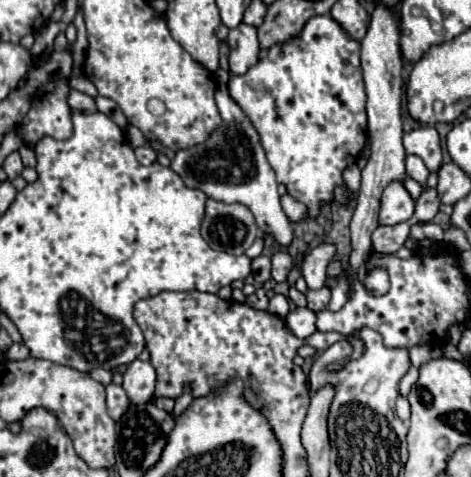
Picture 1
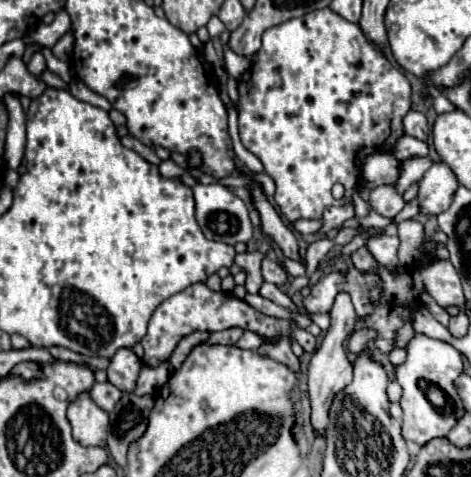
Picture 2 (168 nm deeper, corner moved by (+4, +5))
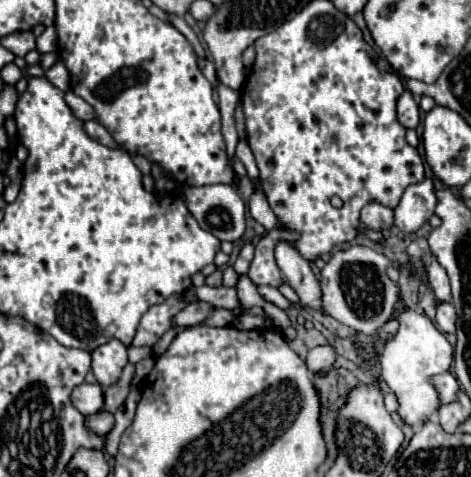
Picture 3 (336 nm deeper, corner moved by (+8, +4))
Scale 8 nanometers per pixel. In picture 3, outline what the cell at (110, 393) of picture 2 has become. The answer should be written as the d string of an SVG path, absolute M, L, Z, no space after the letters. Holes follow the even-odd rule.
M82 383L72 391L72 405L82 413L82 415L92 415L98 413L104 407L104 395L100 385L88 385Z

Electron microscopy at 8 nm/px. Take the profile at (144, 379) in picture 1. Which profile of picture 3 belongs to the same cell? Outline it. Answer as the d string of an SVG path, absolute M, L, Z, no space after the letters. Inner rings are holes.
M112 339L92 351L92 373L102 387L114 385L128 363L126 345Z

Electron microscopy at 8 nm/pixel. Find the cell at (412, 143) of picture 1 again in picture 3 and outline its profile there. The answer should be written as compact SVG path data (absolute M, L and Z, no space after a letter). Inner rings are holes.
M404 89L404 93L398 97L396 113L398 113L398 121L400 121L406 129L416 129L416 127L418 127L420 109L418 109L418 103L414 101L414 95L412 95L408 89Z

